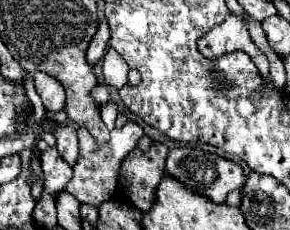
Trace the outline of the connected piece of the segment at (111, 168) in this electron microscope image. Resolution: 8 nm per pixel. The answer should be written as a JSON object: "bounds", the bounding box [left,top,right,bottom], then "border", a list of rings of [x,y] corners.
{"bounds":[67,122,143,206],"border":[[[127,122],[123,128],[111,130],[111,140],[105,144],[97,144],[97,140],[93,140],[87,128],[79,128],[77,136],[79,136],[79,158],[77,164],[73,166],[73,178],[67,184],[67,192],[73,194],[79,202],[99,206],[103,200],[113,196],[117,188],[117,174],[121,160],[137,146],[139,138],[143,136],[143,128],[135,122]]]}

